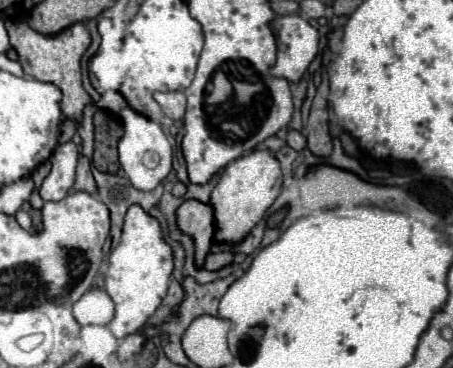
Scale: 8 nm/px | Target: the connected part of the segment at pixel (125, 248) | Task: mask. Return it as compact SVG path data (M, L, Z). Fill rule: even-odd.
M132 205L124 217L120 243L110 253L108 263L110 265L106 271L104 289L116 303L116 315L108 325L108 329L120 339L136 333L140 327L146 325L148 317L162 303L172 279L172 269L174 269L172 247L164 241L158 219L146 213L140 205Z

